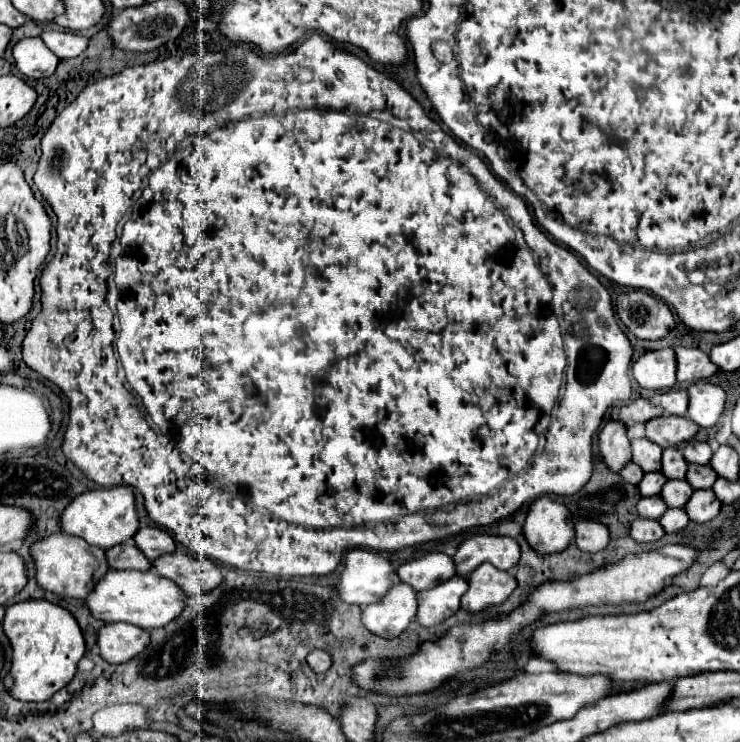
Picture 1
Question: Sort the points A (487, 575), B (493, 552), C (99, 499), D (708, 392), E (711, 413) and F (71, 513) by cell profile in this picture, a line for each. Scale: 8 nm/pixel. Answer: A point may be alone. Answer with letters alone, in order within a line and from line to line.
A
B
C F
D E

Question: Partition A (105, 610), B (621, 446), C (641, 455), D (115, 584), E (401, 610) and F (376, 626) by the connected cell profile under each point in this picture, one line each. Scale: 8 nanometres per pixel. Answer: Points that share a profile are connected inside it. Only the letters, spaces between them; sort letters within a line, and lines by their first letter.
A D
B
C
E F

